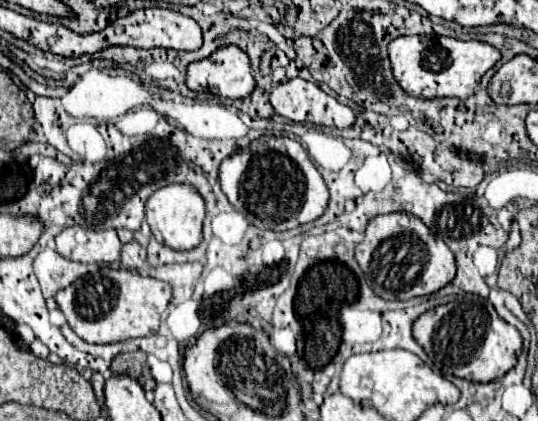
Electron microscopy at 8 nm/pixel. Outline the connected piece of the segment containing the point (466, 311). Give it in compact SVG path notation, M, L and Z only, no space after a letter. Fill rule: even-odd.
M466 294L462 302L440 304L424 312L414 322L412 334L444 376L450 374L470 382L492 382L502 378L514 368L516 358L522 352L520 332L504 322L488 300L476 294Z

